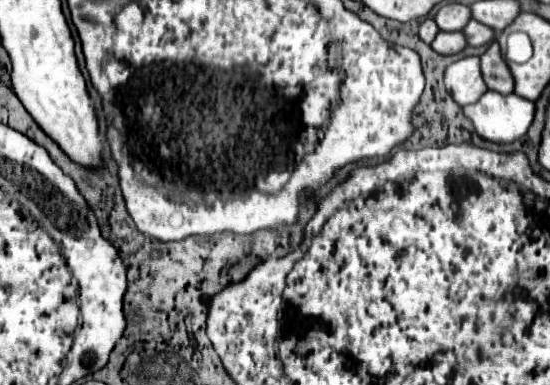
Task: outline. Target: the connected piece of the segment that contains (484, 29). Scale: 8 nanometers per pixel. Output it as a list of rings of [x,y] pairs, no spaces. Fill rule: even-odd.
[[[471,19],[471,21],[467,23],[467,27],[463,29],[463,35],[465,35],[465,39],[467,39],[469,45],[479,47],[479,45],[483,45],[483,43],[489,43],[489,41],[495,37],[495,31],[493,31],[491,27],[487,27],[487,25]]]

